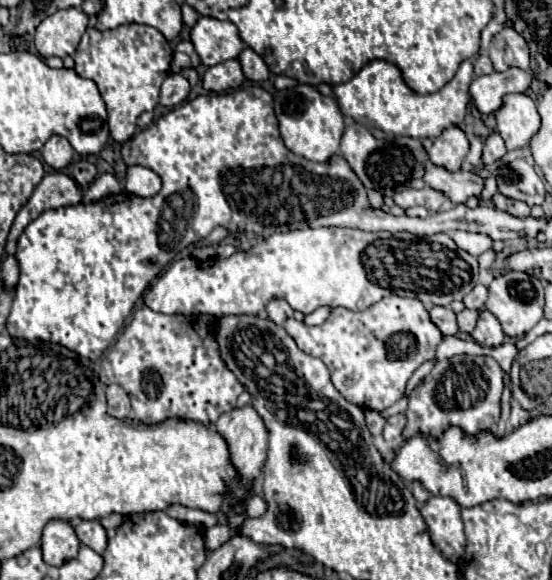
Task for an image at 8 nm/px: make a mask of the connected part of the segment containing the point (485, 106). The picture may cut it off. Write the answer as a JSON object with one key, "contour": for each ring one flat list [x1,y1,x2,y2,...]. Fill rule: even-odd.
{"contour":[[506,69,504,73,490,73,476,77,470,85,470,95,478,107,480,113,494,113,498,107,502,107,504,97,508,93,524,93,530,83,532,75,522,69]]}

